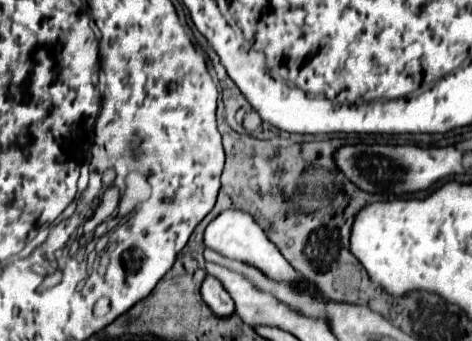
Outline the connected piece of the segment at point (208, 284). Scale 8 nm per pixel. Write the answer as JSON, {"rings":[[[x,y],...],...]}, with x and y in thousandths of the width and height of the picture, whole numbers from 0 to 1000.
{"rings":[[[453,812],[432,818],[432,830],[428,830],[428,877],[453,912],[453,924],[462,924],[462,930],[496,924],[492,871],[475,853],[475,842]]]}

